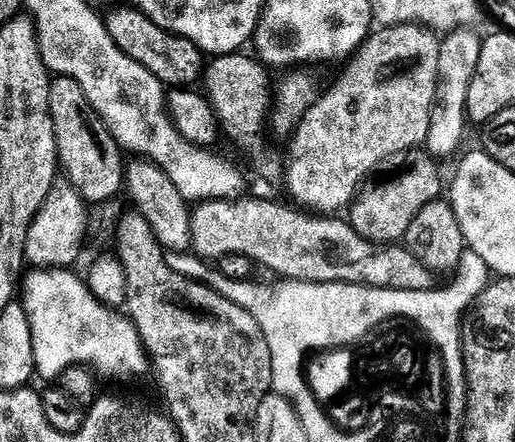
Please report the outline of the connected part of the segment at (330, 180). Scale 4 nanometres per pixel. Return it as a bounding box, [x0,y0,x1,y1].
[285,26,440,216]

